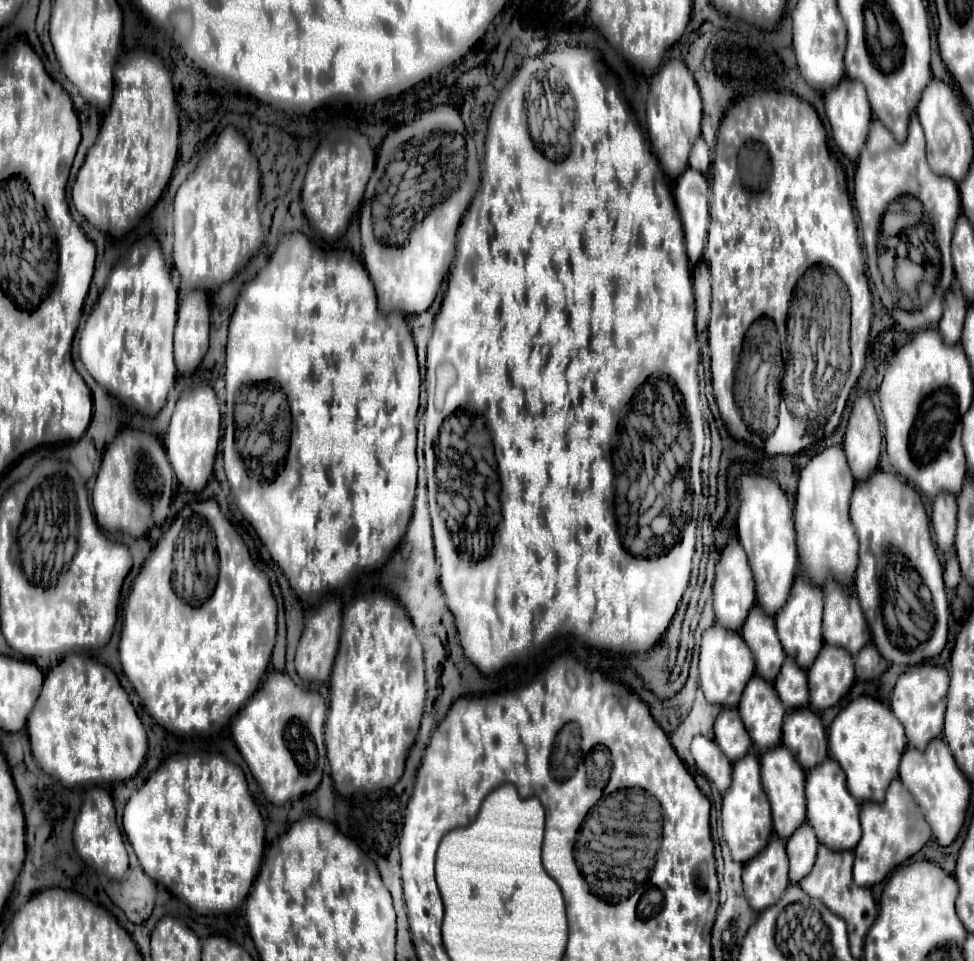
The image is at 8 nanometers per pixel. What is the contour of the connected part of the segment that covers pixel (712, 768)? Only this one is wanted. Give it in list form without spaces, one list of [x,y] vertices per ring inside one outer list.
[[[696,735],[690,751],[694,757],[697,770],[702,775],[706,775],[706,778],[720,793],[724,793],[728,789],[728,783],[730,783],[732,763],[720,751],[720,747],[716,747],[716,741],[708,739],[704,735]]]

